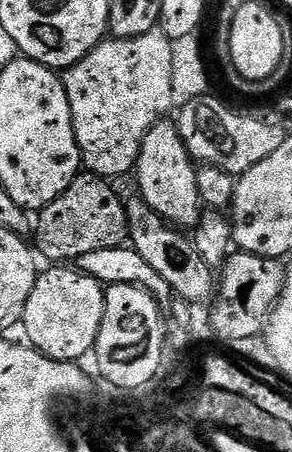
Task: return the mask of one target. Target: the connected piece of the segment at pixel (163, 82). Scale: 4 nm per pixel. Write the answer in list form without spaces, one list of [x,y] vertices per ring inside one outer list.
[[[159,28],[152,30],[150,33],[143,34],[142,37],[130,39],[117,39],[110,37],[98,44],[82,61],[74,66],[67,67],[61,74],[63,87],[66,89],[67,100],[70,103],[72,124],[75,127],[75,137],[78,141],[81,162],[83,166],[95,175],[101,175],[107,179],[115,179],[114,177],[128,174],[135,168],[137,157],[140,156],[140,151],[143,141],[145,141],[146,133],[153,128],[156,123],[161,122],[167,115],[170,109],[173,110],[175,103],[173,101],[173,40],[171,40],[164,31]]]

